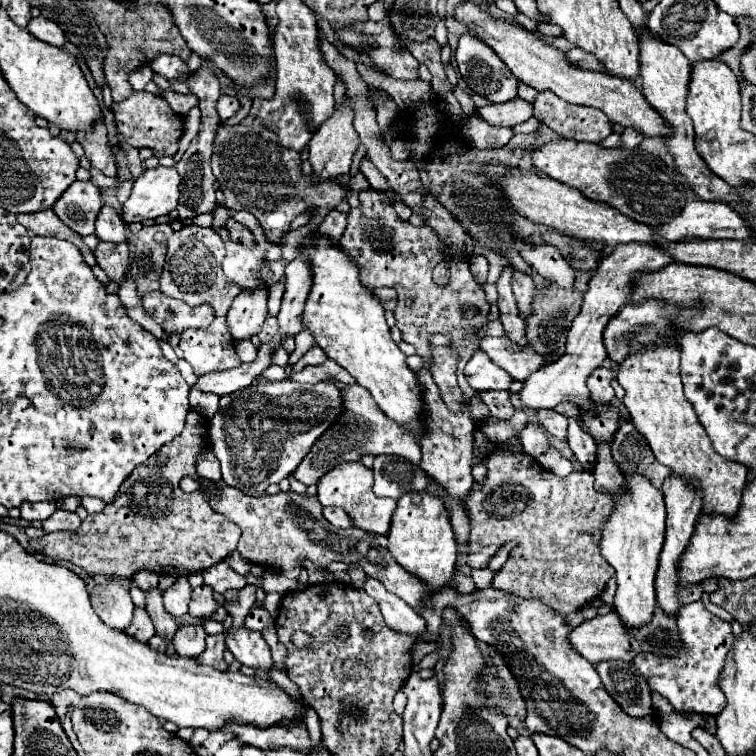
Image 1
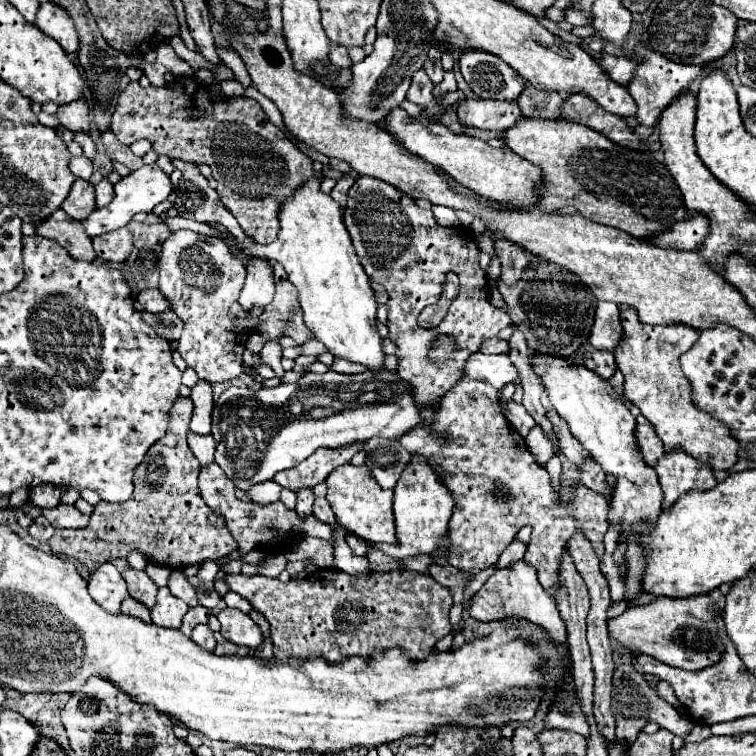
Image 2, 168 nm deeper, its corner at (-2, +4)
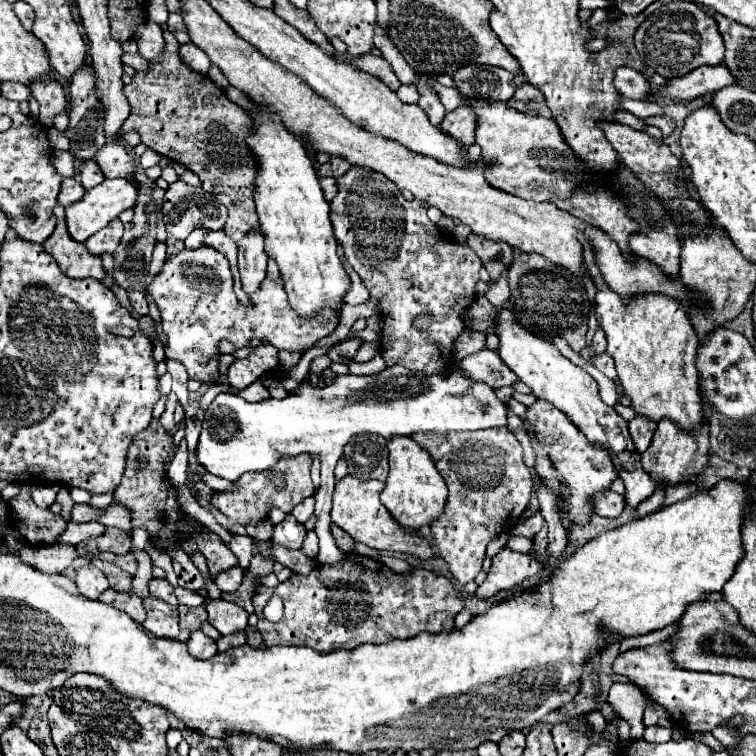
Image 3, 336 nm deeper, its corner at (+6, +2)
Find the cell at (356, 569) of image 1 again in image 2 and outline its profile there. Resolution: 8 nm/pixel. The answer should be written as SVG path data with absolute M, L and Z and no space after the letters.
M347 533L345 539L349 547L356 555L363 556L366 554L367 546L363 539L357 537L355 534L352 533Z

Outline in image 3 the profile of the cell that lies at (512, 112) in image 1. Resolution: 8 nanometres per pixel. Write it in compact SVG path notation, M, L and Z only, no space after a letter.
M461 105L455 111L449 111L445 119L439 125L445 133L457 137L465 147L475 143L475 127L477 127L477 115L471 105Z

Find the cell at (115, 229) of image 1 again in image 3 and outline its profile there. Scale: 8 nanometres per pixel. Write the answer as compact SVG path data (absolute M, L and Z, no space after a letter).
M89 159L89 161L83 163L83 167L79 169L79 177L81 177L81 185L83 185L87 191L93 189L93 187L97 187L97 185L101 185L101 181L105 179L105 177L101 175L101 169L97 167L97 163L95 163L93 159Z

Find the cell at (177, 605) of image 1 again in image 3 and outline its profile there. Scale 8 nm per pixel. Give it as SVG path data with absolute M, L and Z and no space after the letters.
M145 597L143 607L147 611L147 619L143 627L157 635L157 637L171 637L177 639L179 635L179 613L177 607L157 599L157 597Z

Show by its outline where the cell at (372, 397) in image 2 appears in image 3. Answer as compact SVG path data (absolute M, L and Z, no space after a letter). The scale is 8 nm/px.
M401 365L387 367L371 377L355 377L355 375L337 375L329 385L313 385L311 381L301 381L297 393L289 393L283 399L263 399L257 403L249 403L233 393L219 393L209 409L205 411L203 431L197 445L197 457L201 465L207 467L209 473L223 477L227 481L237 481L243 473L251 471L267 471L283 457L293 457L301 453L319 455L321 459L321 501L315 503L315 533L319 537L319 555L317 563L339 563L343 559L343 551L337 547L337 541L331 533L331 495L335 487L333 469L337 461L343 457L343 447L355 435L377 433L385 439L393 439L399 435L411 435L417 431L435 431L435 433L451 433L451 431L473 431L473 429L489 429L507 425L507 407L497 399L495 391L485 383L471 383L457 367L439 375L423 375L417 371L409 371Z

